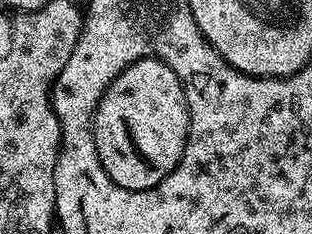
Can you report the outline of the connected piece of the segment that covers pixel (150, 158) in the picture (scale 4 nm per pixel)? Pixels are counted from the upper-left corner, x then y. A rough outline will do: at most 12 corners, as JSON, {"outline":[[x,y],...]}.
{"outline":[[138,57],[101,90],[93,138],[119,187],[158,185],[189,134],[185,87]]}

